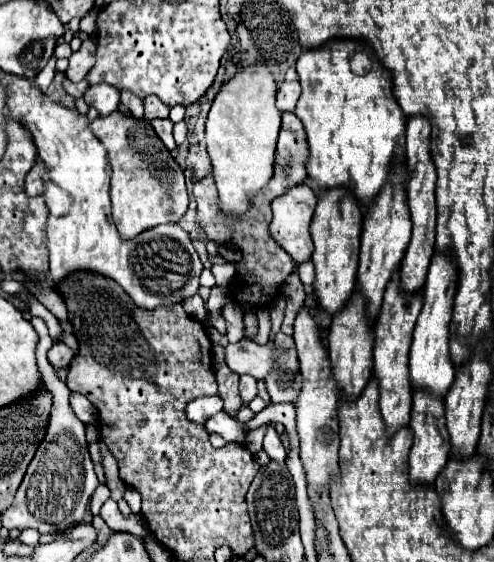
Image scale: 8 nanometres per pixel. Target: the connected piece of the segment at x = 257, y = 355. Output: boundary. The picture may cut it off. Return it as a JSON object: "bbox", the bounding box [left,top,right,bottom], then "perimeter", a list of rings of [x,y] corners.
{"bbox":[225,337,275,381],"perimeter":[[[243,337],[241,341],[225,347],[225,361],[233,373],[265,381],[275,367],[273,345],[259,345],[253,339]]]}

